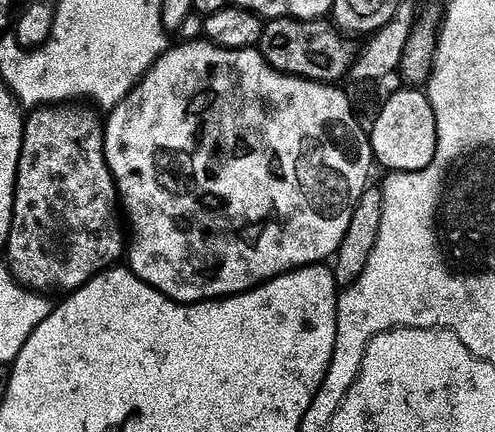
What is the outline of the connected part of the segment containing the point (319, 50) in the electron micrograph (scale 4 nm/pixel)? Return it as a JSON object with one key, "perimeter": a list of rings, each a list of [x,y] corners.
{"perimeter":[[[269,20],[261,30],[258,50],[267,63],[285,76],[312,82],[338,83],[349,76],[358,47],[331,20]]]}

